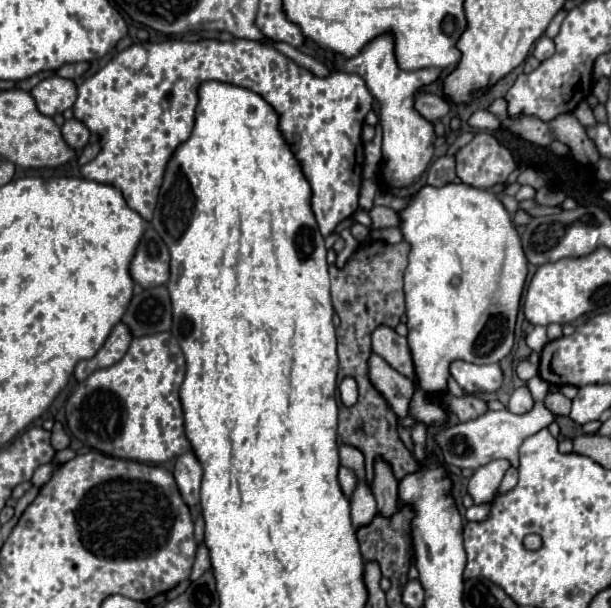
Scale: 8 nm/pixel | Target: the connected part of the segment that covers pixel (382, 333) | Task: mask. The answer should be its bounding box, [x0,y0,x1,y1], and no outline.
[373,325,415,379]

